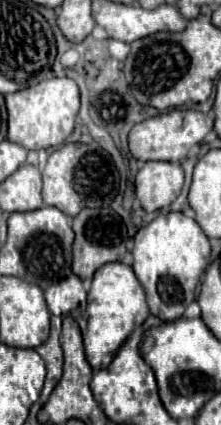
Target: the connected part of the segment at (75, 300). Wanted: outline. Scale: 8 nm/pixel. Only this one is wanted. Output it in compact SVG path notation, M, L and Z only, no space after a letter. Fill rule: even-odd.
M71 275L45 291L45 301L53 315L67 315L69 311L77 309L85 301L85 287L77 275Z

